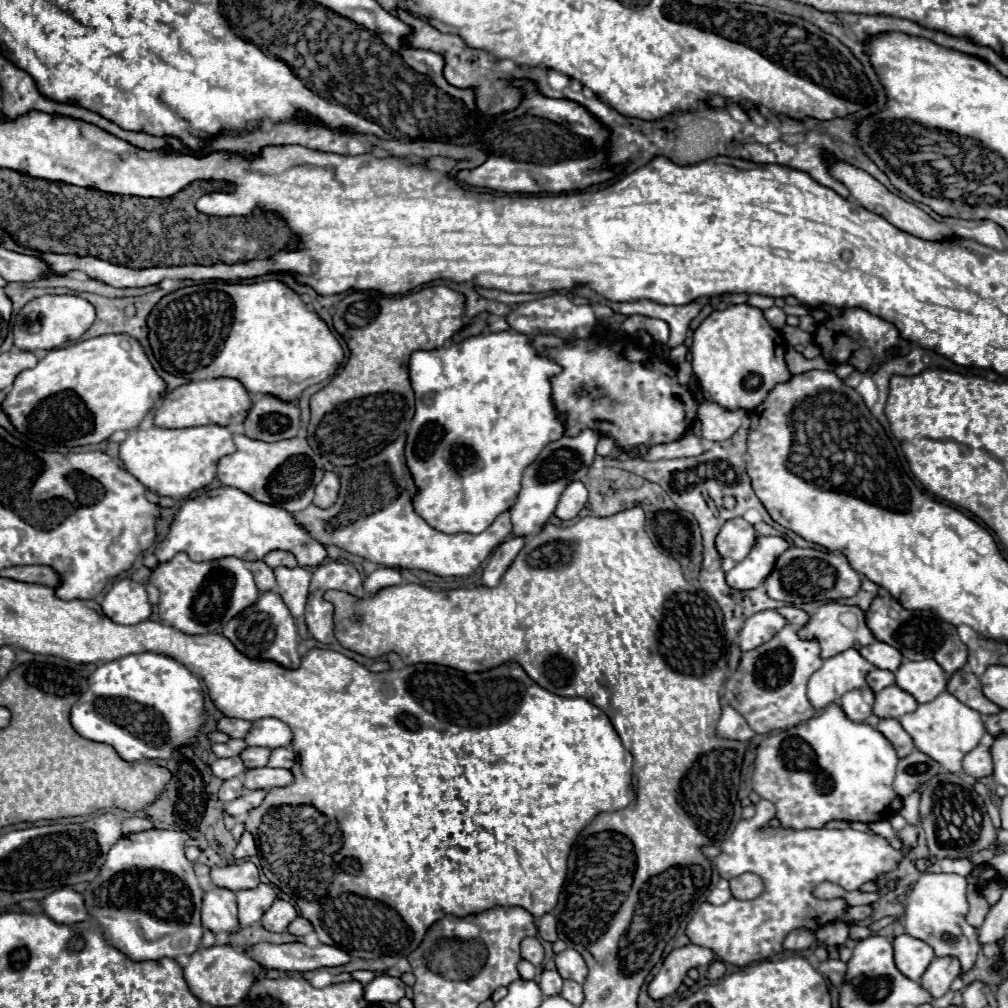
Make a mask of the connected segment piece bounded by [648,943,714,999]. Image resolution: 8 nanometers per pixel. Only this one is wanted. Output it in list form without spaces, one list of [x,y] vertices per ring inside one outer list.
[[[684,945],[680,949],[674,949],[662,963],[660,973],[650,981],[648,993],[652,999],[664,999],[672,995],[678,985],[682,983],[684,975],[690,967],[710,965],[714,961],[714,953],[700,945]]]

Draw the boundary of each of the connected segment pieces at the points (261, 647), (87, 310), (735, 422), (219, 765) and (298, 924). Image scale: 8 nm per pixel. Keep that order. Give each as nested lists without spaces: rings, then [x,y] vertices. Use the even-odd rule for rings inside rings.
[[[274,591],[260,593],[258,601],[250,607],[246,607],[242,613],[232,617],[228,625],[224,627],[224,637],[228,637],[244,655],[252,659],[272,659],[280,663],[282,667],[298,667],[300,655],[298,655],[298,631],[294,625],[294,619],[284,605],[282,597]]]
[[[42,295],[32,299],[28,305],[20,309],[14,319],[14,345],[24,351],[36,349],[56,349],[66,341],[78,341],[94,323],[96,311],[92,303],[76,295]]]
[[[706,401],[700,405],[698,419],[702,421],[702,439],[708,441],[724,441],[749,421],[747,411],[728,411],[714,401]]]
[[[222,757],[222,759],[216,759],[212,765],[210,765],[212,773],[220,779],[232,779],[232,777],[240,777],[246,767],[244,763],[240,763],[240,757]]]
[[[296,917],[290,925],[288,925],[288,931],[292,933],[292,935],[296,935],[296,937],[302,937],[302,935],[308,935],[310,931],[312,931],[312,925],[308,923],[308,919],[304,919],[304,917]]]

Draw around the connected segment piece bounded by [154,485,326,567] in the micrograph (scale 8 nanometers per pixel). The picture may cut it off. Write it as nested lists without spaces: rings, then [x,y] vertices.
[[[234,487],[206,489],[194,499],[184,499],[172,517],[168,537],[156,545],[154,555],[160,563],[172,559],[176,553],[186,553],[192,561],[238,557],[244,561],[258,561],[268,551],[282,549],[294,553],[300,567],[318,567],[326,559],[326,549],[316,543],[288,511],[266,503],[256,503]]]

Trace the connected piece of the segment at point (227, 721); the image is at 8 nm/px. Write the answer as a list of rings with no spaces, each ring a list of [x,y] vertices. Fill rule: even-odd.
[[[222,717],[216,721],[216,729],[226,733],[228,737],[236,737],[236,739],[242,739],[246,733],[248,733],[248,727],[250,723],[244,721],[244,719],[230,719],[230,717]]]

